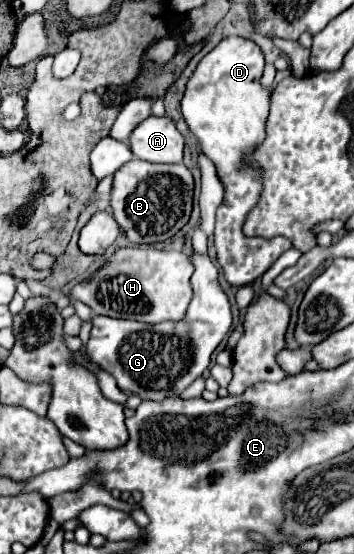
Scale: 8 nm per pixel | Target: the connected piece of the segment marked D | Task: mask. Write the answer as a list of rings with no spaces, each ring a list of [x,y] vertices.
[[[224,38],[198,62],[182,98],[182,116],[190,132],[196,136],[200,152],[214,162],[218,178],[226,190],[224,202],[216,212],[214,244],[218,250],[218,262],[224,268],[224,276],[234,286],[254,282],[278,260],[282,252],[292,248],[292,242],[284,236],[266,240],[248,238],[242,232],[246,216],[258,204],[264,188],[260,166],[246,162],[246,156],[252,156],[256,146],[266,138],[266,118],[270,112],[272,88],[262,86],[262,70],[264,54],[252,40]]]

